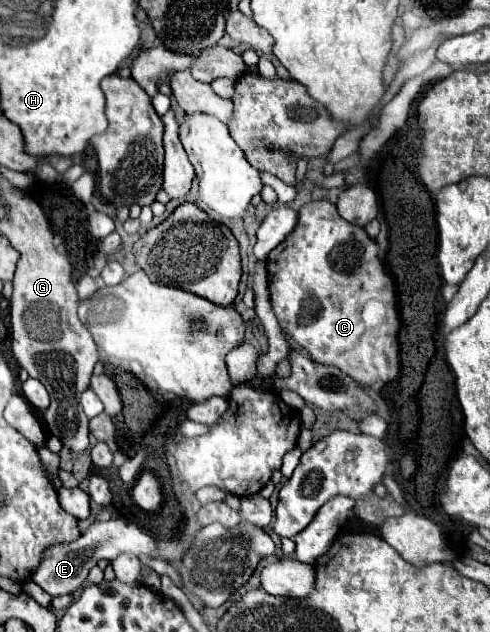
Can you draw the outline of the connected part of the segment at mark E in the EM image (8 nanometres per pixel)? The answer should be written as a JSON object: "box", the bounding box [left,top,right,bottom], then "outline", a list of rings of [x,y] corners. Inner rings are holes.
{"box":[32,521,160,597],"outline":[[[96,521],[76,541],[56,543],[56,545],[48,547],[44,551],[40,567],[32,575],[32,581],[38,583],[52,597],[68,595],[84,585],[88,571],[94,567],[94,563],[98,563],[98,559],[112,561],[120,553],[134,553],[134,555],[148,553],[148,555],[160,557],[158,549],[156,549],[156,541],[148,533],[138,529],[134,523],[130,523],[130,521]]]}

